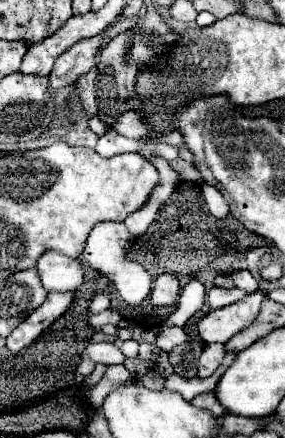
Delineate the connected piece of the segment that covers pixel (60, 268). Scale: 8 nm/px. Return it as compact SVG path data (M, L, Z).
M45 252L37 262L37 272L47 292L75 292L83 284L79 260L59 252Z

